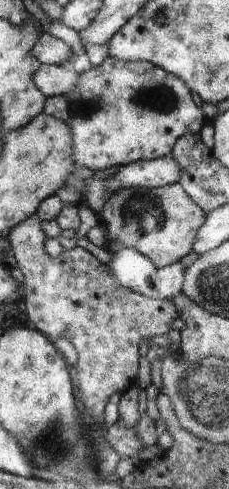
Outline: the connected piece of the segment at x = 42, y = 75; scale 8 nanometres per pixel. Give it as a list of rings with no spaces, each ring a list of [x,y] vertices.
[[[41,64],[36,73],[36,84],[46,98],[72,92],[76,88],[79,74],[74,69],[59,65]]]

